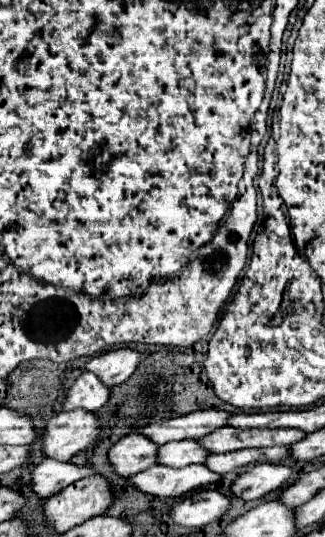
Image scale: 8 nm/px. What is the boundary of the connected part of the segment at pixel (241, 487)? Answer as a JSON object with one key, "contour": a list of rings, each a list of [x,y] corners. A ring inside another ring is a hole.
{"contour":[[[260,462],[240,474],[232,484],[230,492],[242,500],[258,500],[272,490],[278,490],[288,478],[292,470],[282,464]]]}

